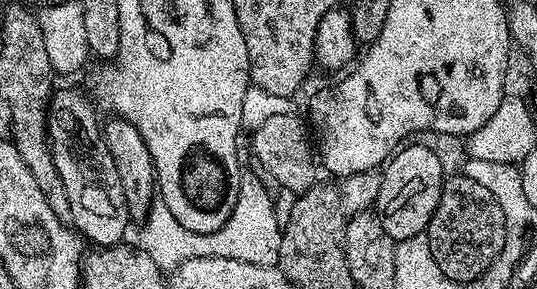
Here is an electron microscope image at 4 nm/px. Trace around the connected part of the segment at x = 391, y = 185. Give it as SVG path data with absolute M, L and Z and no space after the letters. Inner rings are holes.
M406 144L389 158L381 173L381 186L375 202L375 212L383 223L383 231L396 243L422 236L439 203L441 194L441 157L425 145Z

